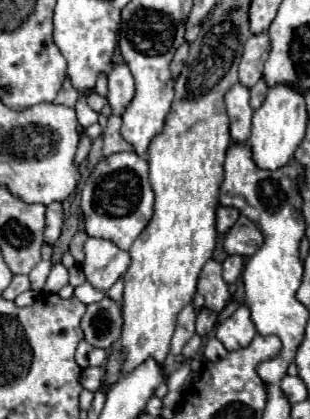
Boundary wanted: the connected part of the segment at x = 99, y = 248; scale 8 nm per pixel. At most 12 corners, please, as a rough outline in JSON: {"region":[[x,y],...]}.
{"region":[[87,237],[81,269],[109,291],[131,259],[115,243]]}

